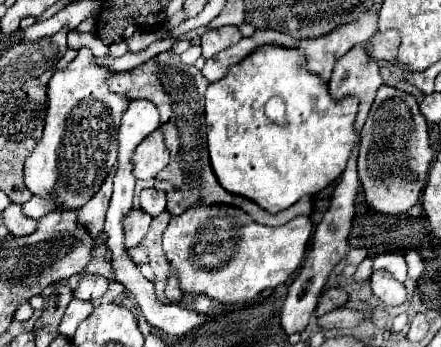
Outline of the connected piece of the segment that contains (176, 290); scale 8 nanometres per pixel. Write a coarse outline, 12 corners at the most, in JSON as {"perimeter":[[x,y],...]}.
{"perimeter":[[171,266],[165,286],[167,302],[179,302],[183,290],[179,288],[177,272]]}

